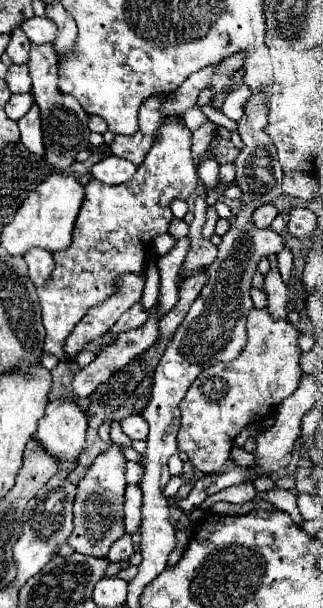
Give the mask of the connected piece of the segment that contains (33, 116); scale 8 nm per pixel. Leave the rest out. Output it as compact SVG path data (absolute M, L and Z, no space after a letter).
M34 102L32 108L28 110L28 114L18 122L20 126L20 140L22 144L32 152L42 156L44 154L44 146L42 146L42 130L40 130L40 108L36 108L38 104Z

